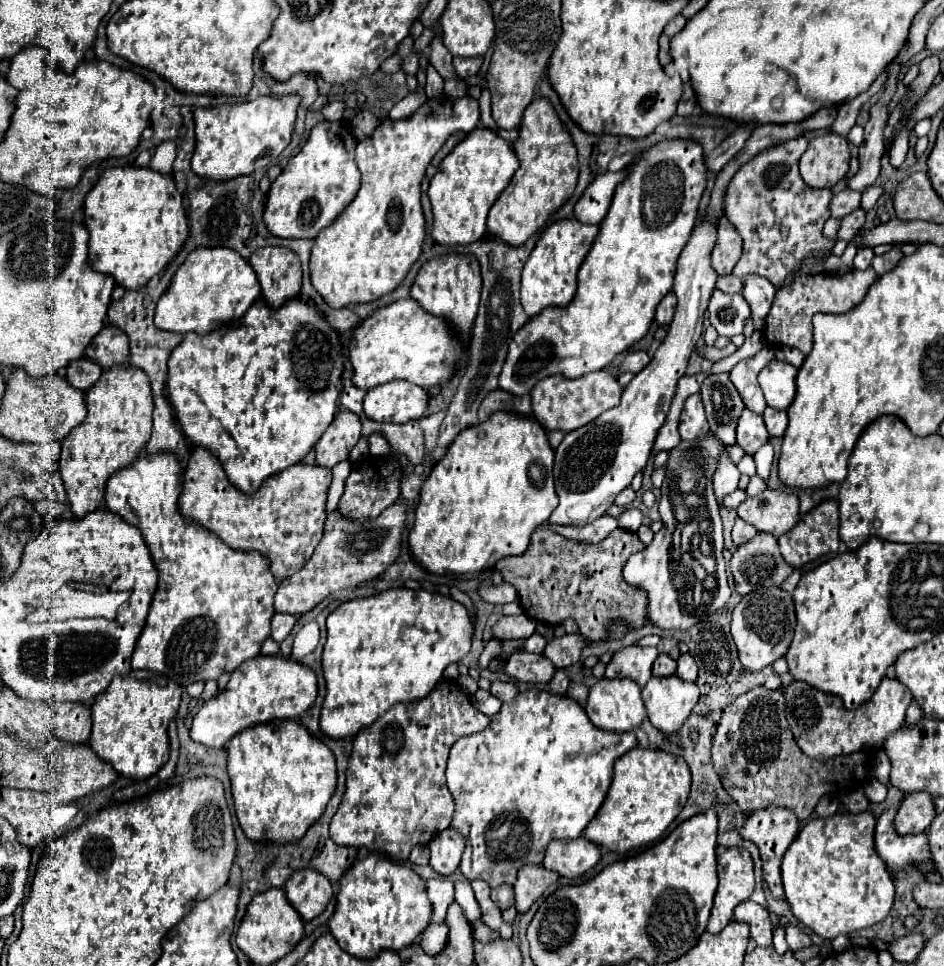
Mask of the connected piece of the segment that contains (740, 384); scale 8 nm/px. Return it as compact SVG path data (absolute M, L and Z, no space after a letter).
M758 352L753 357L736 363L734 369L730 371L730 379L734 387L738 389L744 405L754 413L762 413L766 409L766 401L764 401L764 395L760 391L756 377L762 371L762 367L765 367L766 363L774 357L775 352Z

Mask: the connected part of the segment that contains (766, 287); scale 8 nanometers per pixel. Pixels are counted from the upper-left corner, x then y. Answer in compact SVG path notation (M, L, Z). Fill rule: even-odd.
M746 275L744 277L744 289L742 295L750 303L752 317L754 317L754 329L757 331L764 330L764 321L770 311L770 305L776 295L776 287L768 283L768 279L758 277L758 275Z

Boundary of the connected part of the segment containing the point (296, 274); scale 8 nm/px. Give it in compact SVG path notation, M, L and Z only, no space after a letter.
M260 247L250 257L250 265L258 275L262 295L272 307L296 297L302 285L302 269L298 255L288 247Z

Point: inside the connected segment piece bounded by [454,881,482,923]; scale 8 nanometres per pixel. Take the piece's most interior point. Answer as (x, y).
(464, 895)

